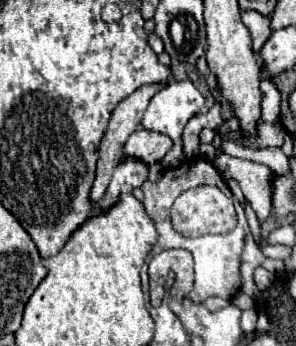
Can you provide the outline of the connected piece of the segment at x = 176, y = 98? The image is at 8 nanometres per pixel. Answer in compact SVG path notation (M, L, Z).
M171 81L157 95L153 95L153 99L151 99L151 103L149 103L149 107L147 107L147 111L145 111L143 119L141 119L141 127L165 133L165 135L169 135L173 139L173 147L161 160L164 169L178 167L186 161L185 157L183 157L181 133L183 133L183 127L187 125L187 121L201 111L203 103L205 103L203 95L197 91L197 87L191 81Z

